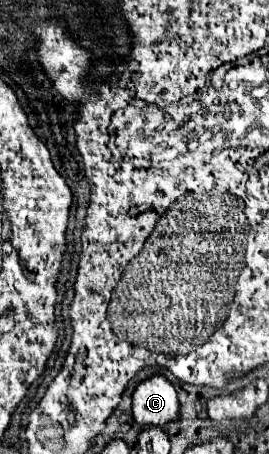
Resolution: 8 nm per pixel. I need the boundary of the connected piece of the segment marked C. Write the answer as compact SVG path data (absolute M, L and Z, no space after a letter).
M153 376L137 386L133 392L133 416L135 422L145 426L165 426L181 418L177 392L165 376Z

